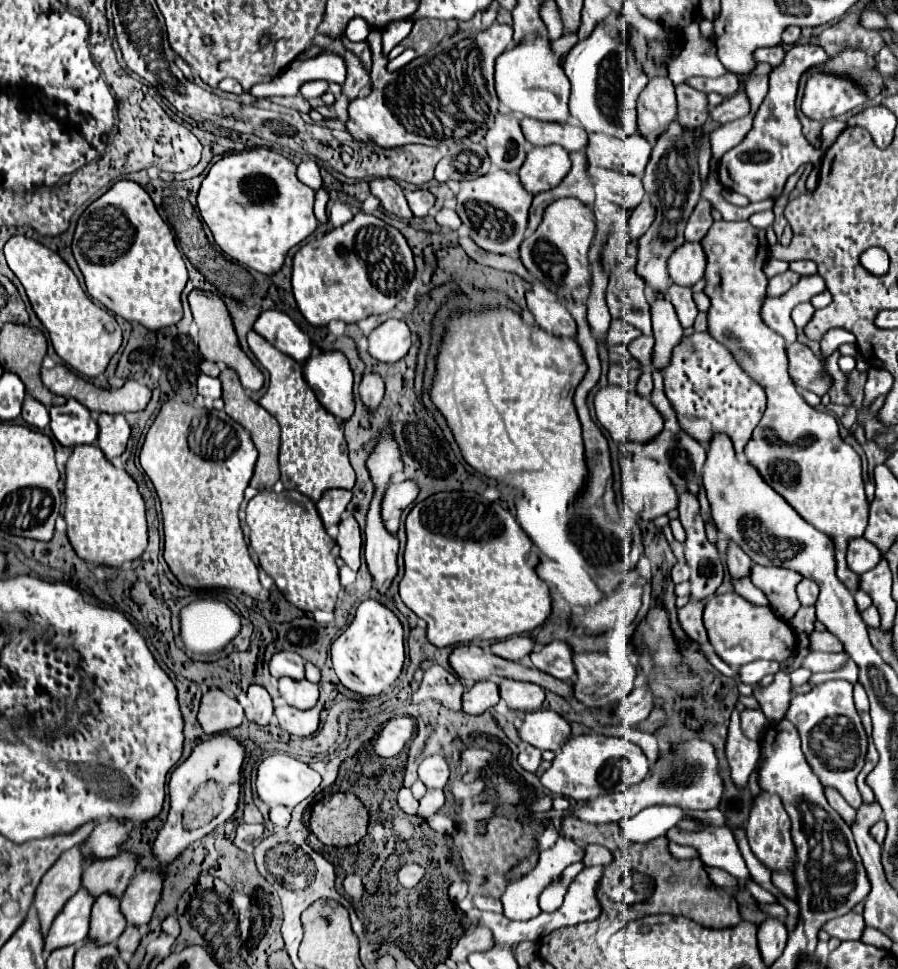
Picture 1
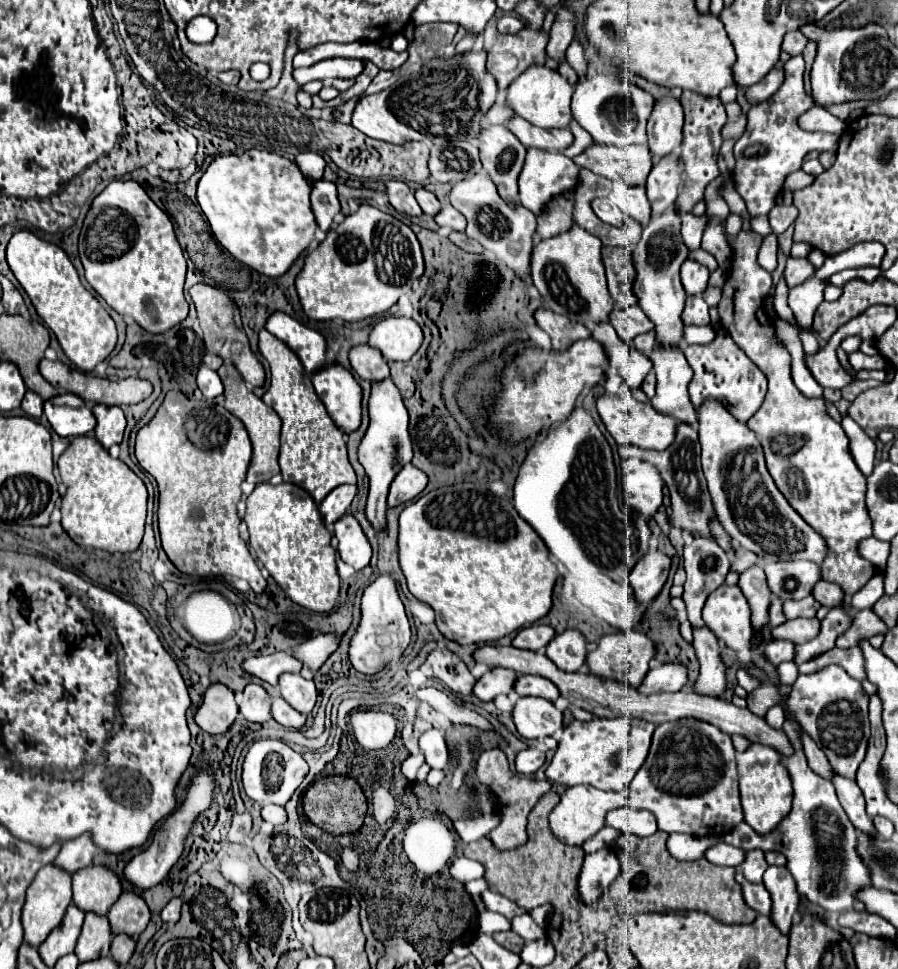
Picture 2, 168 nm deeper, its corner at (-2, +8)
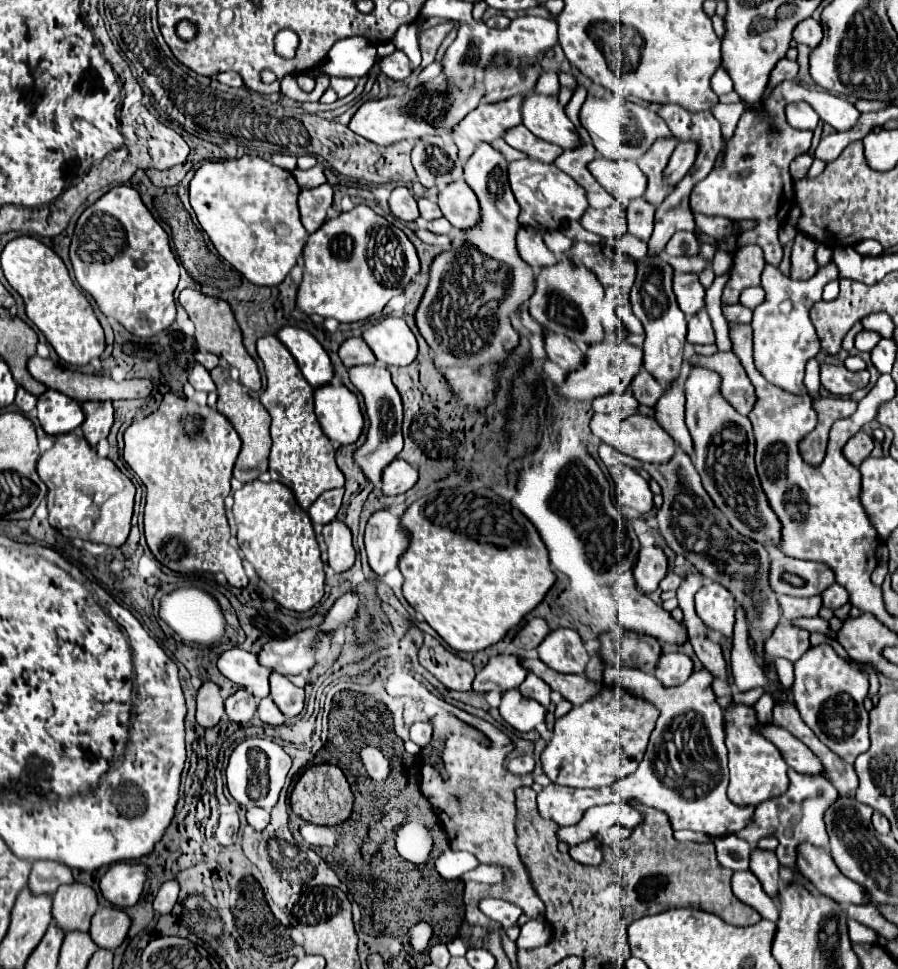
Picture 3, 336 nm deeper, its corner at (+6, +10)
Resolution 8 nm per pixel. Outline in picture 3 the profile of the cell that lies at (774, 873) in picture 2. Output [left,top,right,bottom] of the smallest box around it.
[751,848,781,900]

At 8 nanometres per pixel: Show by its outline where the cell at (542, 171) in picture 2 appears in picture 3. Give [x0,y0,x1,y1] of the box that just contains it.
[509,158,587,232]

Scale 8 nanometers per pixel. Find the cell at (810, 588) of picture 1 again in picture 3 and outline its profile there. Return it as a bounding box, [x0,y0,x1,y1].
[821,584,849,610]

